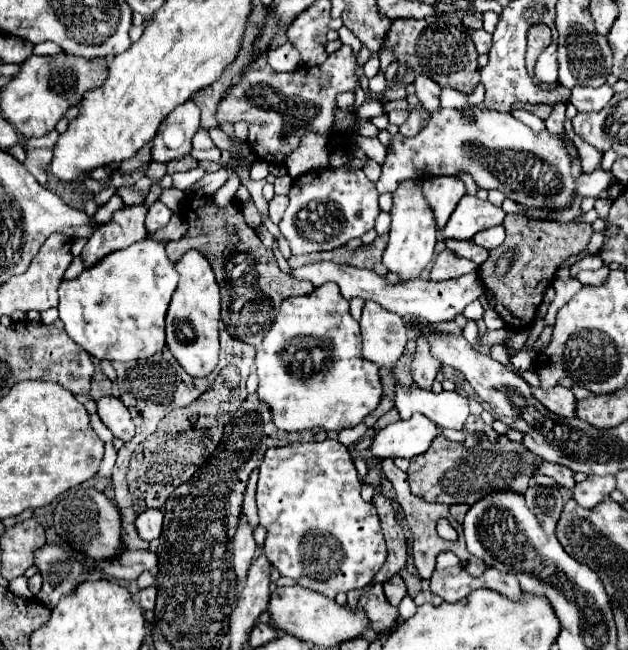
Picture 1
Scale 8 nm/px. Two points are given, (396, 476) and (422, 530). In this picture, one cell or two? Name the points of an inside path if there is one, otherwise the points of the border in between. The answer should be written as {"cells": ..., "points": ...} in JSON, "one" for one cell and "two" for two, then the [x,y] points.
{"cells":"one","points":[[409,498]]}

